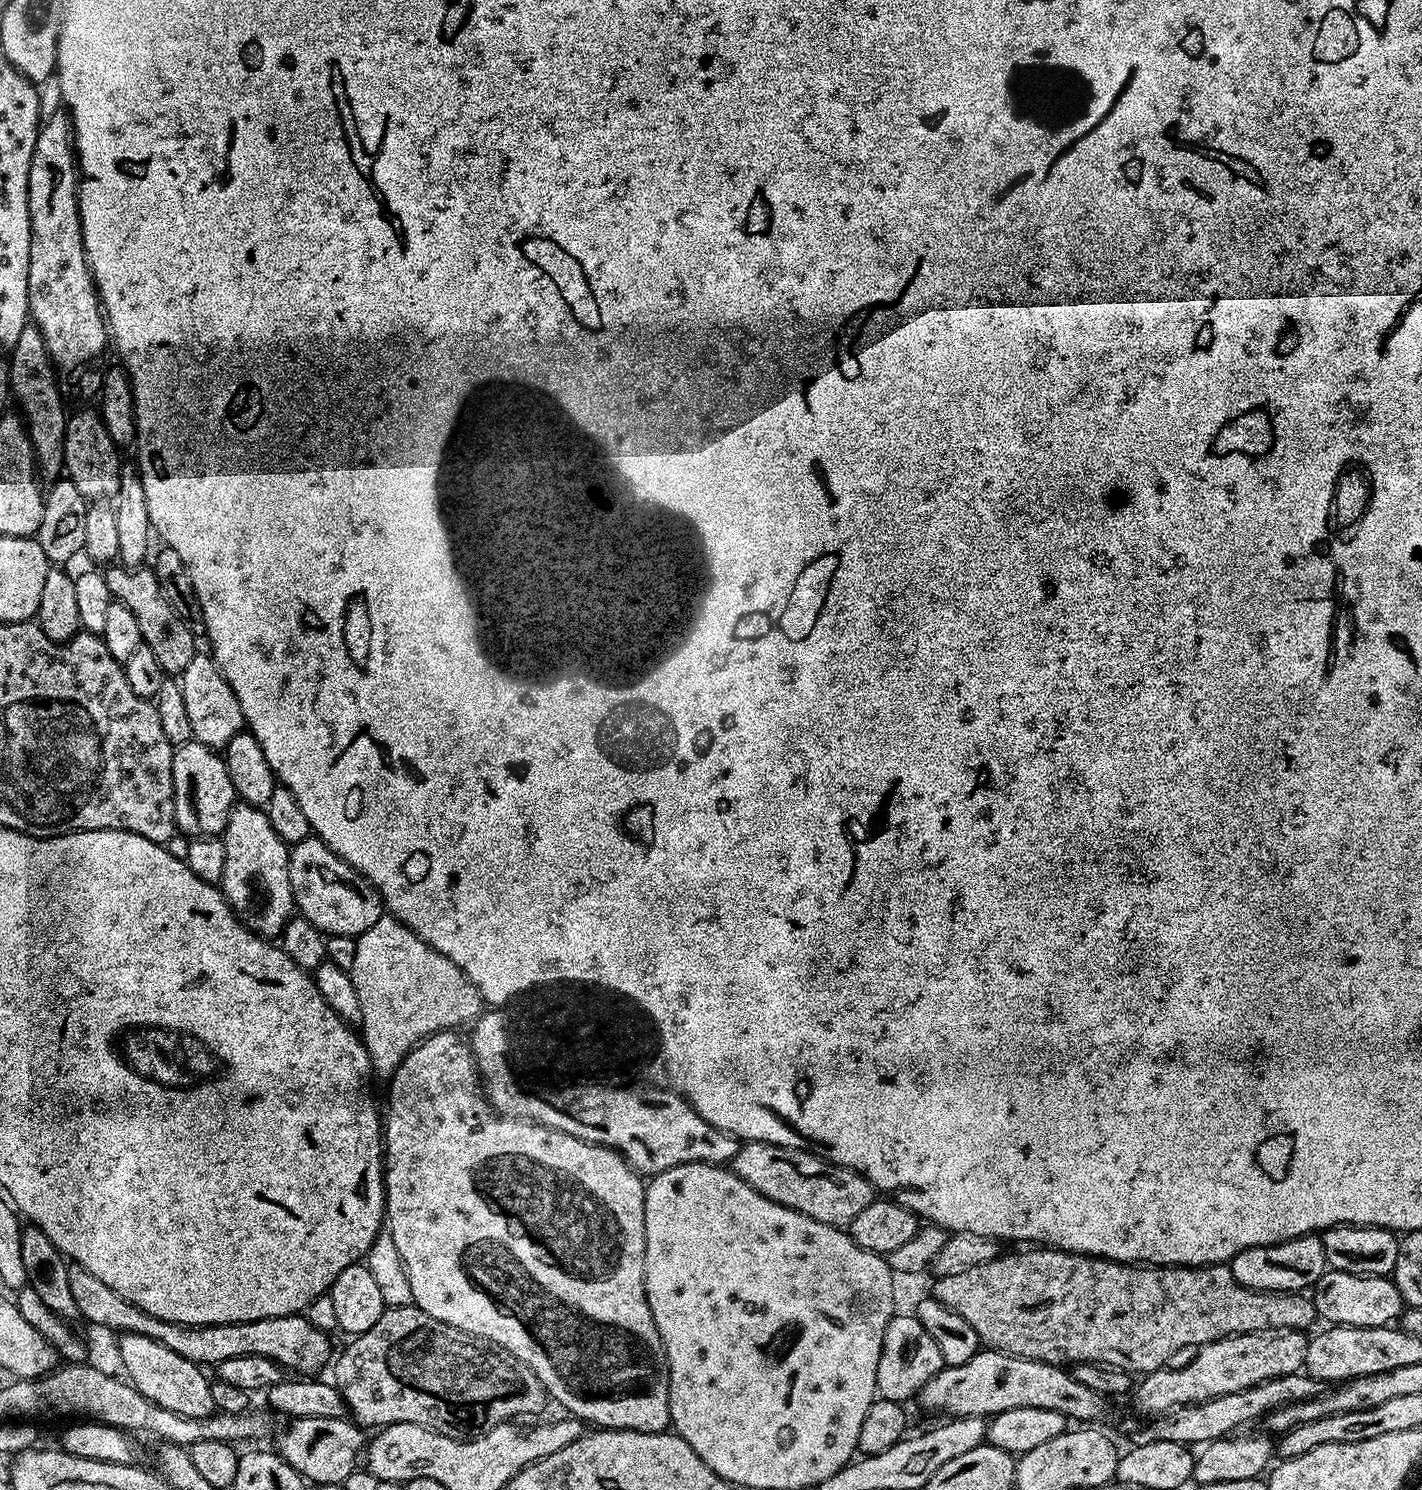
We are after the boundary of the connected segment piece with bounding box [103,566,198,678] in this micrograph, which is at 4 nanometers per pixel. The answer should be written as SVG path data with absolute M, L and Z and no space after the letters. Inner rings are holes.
M108 566L103 569L106 578L106 586L110 586L110 594L117 604L125 604L132 611L134 619L142 629L144 643L150 646L158 666L162 666L165 677L176 678L190 666L190 658L198 655L198 637L186 626L186 622L166 602L162 594L162 588L158 586L158 578L152 572L151 567L125 568L123 566Z

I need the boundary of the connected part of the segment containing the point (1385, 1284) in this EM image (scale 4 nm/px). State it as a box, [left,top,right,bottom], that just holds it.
[1310,1271,1406,1328]

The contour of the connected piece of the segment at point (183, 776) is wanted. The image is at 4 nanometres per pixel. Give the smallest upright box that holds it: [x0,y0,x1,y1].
[171,740,237,836]

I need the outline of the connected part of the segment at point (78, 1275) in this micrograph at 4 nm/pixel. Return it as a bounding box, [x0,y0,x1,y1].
[68,1263,334,1374]

